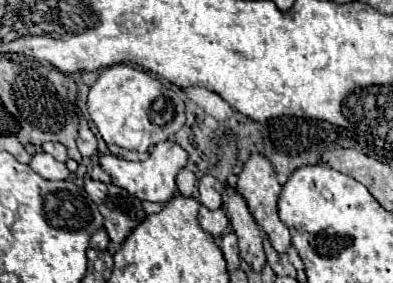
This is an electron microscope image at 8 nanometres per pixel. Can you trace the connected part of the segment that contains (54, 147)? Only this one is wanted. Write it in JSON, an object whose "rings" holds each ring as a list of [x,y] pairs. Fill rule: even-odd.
{"rings":[[[45,143],[43,151],[53,155],[57,161],[67,161],[67,149],[61,143]]]}

